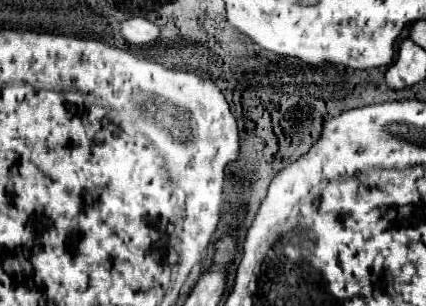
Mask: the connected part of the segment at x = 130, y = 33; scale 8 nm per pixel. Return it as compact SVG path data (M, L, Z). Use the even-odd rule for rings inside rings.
M129 19L123 21L121 35L133 45L147 45L161 37L161 29L147 19Z

